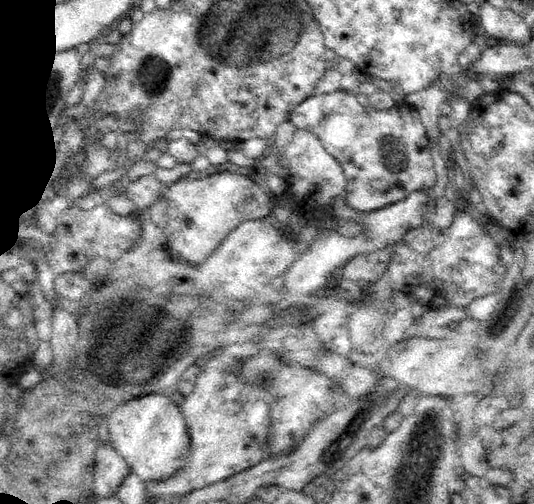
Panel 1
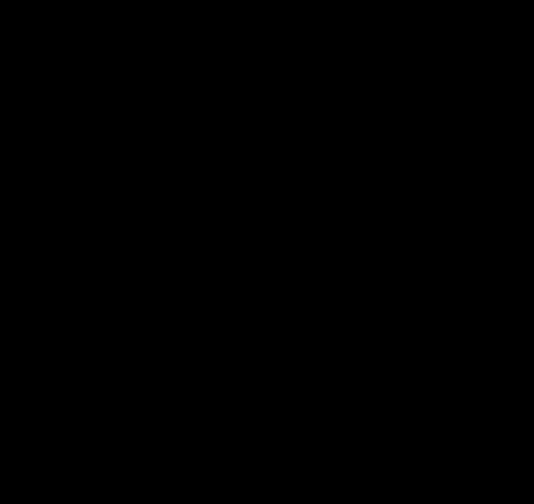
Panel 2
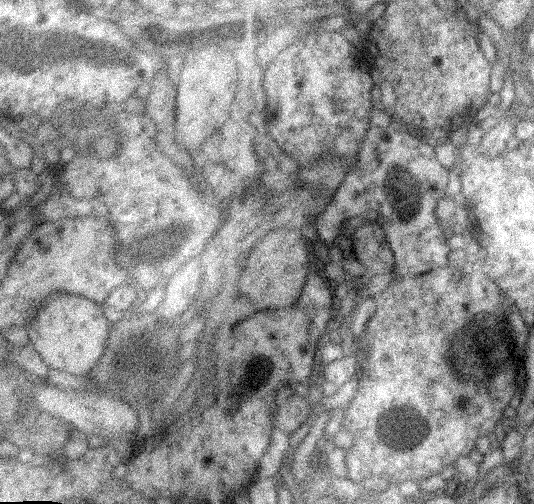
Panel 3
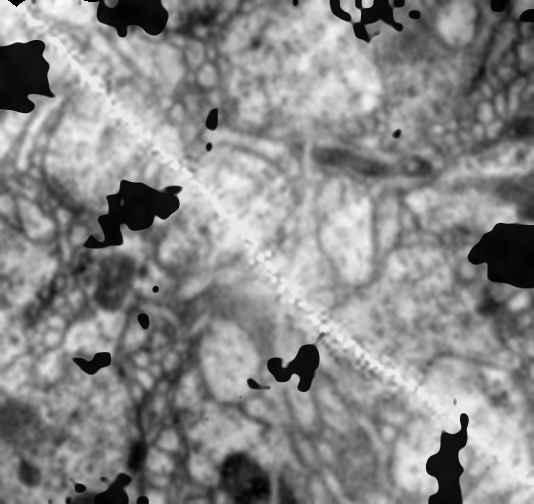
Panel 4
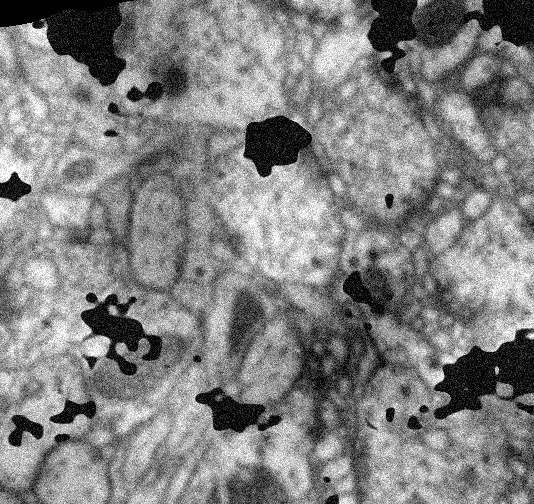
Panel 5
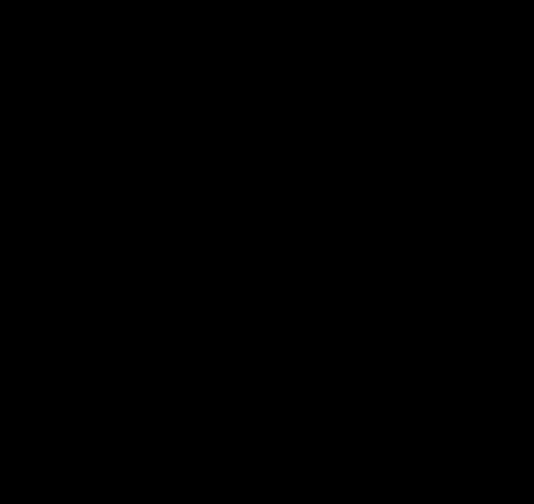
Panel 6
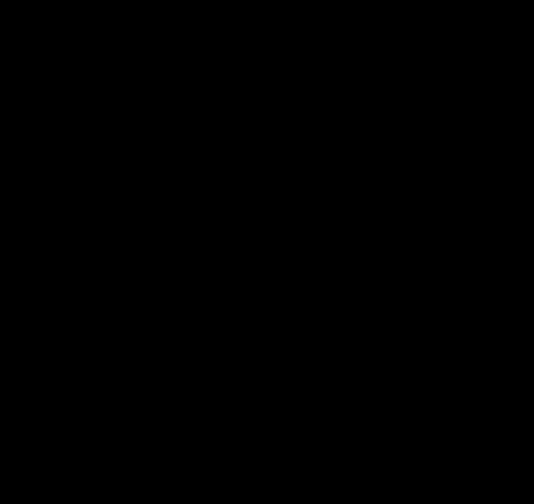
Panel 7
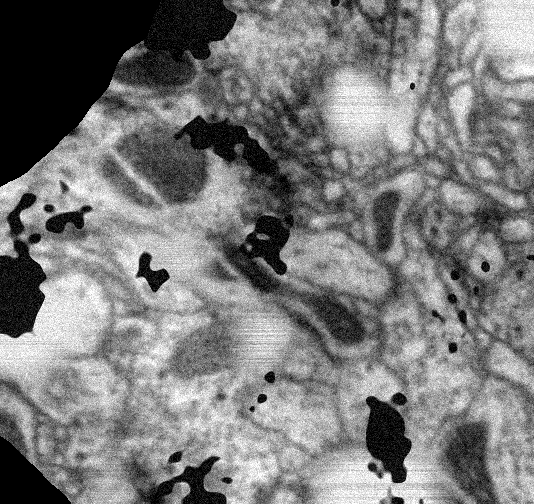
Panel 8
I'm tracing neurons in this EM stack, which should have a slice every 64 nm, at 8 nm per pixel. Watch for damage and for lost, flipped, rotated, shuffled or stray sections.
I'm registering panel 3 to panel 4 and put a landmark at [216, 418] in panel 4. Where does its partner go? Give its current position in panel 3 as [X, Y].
[288, 322]

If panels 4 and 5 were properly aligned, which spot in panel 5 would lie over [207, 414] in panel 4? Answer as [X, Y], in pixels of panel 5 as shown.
[287, 423]

